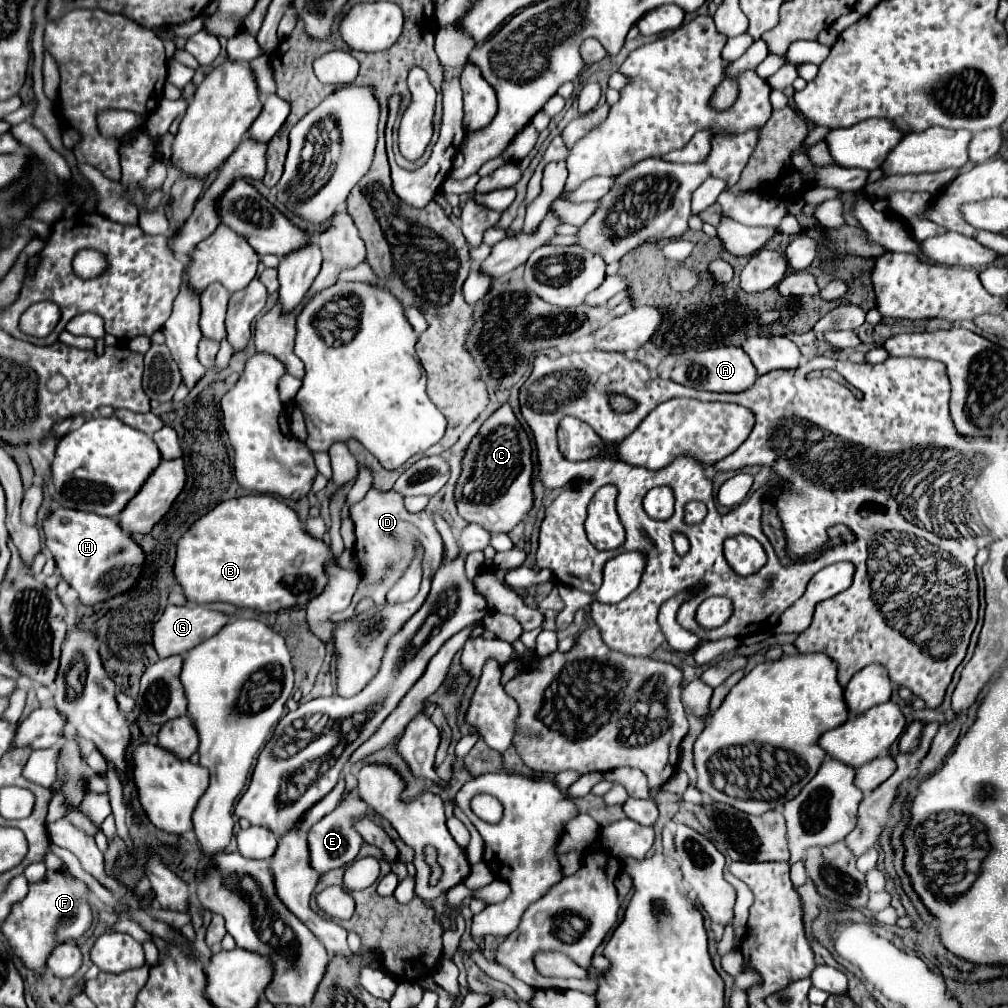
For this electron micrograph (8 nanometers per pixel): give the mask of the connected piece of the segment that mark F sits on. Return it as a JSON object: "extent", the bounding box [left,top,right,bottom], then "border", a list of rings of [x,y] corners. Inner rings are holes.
{"extent":[1,871,91,975],"border":[[[49,871],[43,883],[29,885],[27,899],[23,899],[23,903],[17,903],[11,909],[11,915],[7,917],[7,921],[1,923],[1,931],[7,937],[9,945],[13,947],[15,955],[21,957],[21,961],[35,975],[39,975],[45,969],[45,961],[47,961],[47,955],[51,953],[51,947],[57,947],[59,943],[65,943],[65,941],[75,941],[89,929],[91,925],[89,895],[91,891],[83,881],[71,875]]]}

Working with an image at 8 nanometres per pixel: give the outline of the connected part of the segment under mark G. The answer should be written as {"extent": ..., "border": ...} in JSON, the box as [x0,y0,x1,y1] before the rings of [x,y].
{"extent":[153,605,229,659],"border":[[[167,605],[161,619],[153,627],[153,643],[161,659],[171,657],[171,655],[183,655],[201,641],[213,637],[219,629],[223,629],[229,621],[229,615],[207,609],[203,605],[189,605],[189,607],[177,607],[177,605]]]}

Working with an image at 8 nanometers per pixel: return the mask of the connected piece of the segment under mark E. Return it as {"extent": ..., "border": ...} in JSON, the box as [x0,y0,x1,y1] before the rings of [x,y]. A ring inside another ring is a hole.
{"extent":[309,791,369,875],"border":[[[355,791],[343,793],[337,807],[333,811],[329,811],[319,823],[315,823],[315,827],[311,827],[311,835],[309,835],[311,867],[315,867],[323,875],[323,873],[327,873],[331,869],[339,869],[339,867],[349,865],[349,863],[355,861],[361,845],[365,843],[363,837],[357,833],[355,823],[359,819],[367,817],[367,809],[369,809],[369,805]]]}

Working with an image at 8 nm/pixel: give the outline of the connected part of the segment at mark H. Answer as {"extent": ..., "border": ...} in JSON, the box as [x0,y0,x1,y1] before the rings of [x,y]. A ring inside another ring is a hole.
{"extent":[43,509,145,605],"border":[[[59,509],[43,523],[45,543],[53,553],[59,573],[79,593],[83,605],[95,605],[105,599],[127,593],[143,577],[145,551],[121,529],[115,517],[101,517],[87,511]]]}

